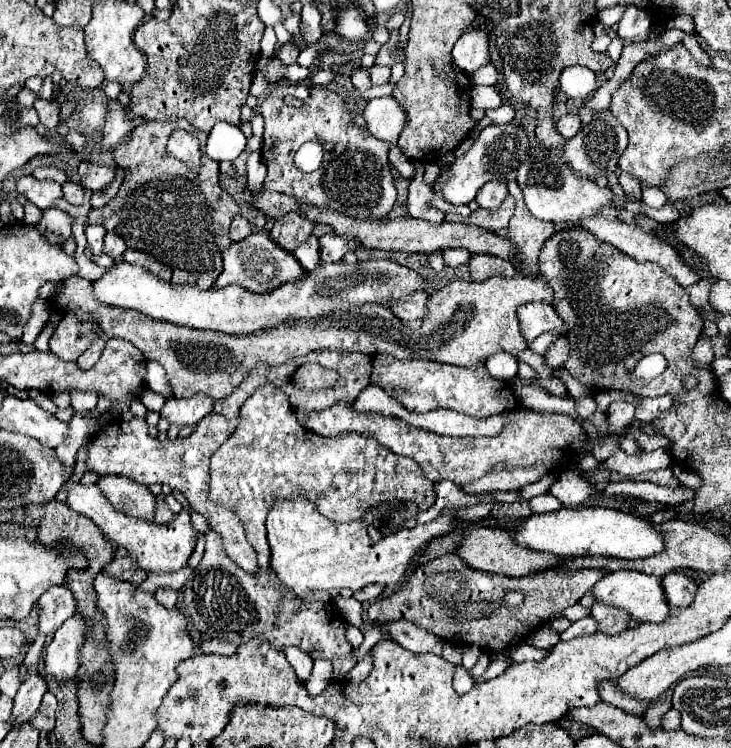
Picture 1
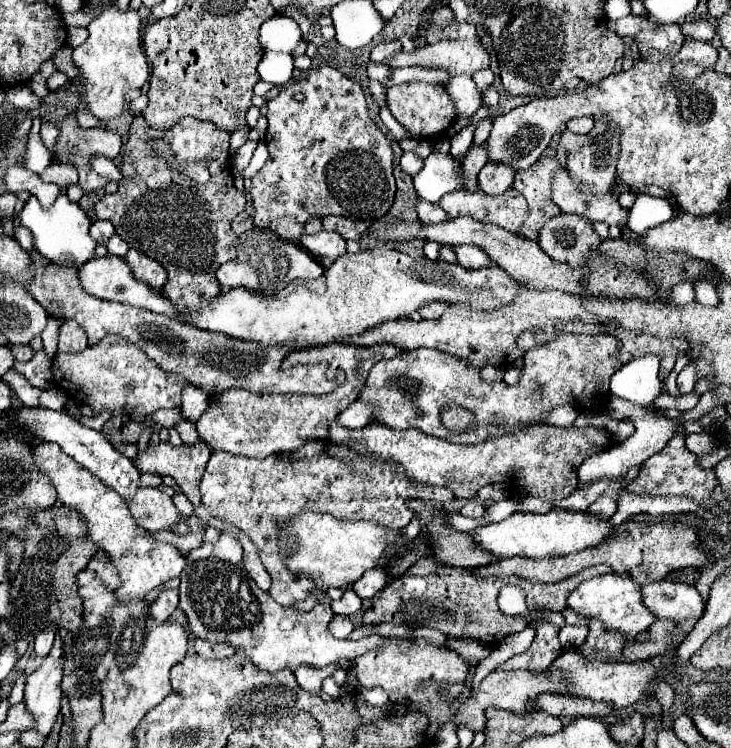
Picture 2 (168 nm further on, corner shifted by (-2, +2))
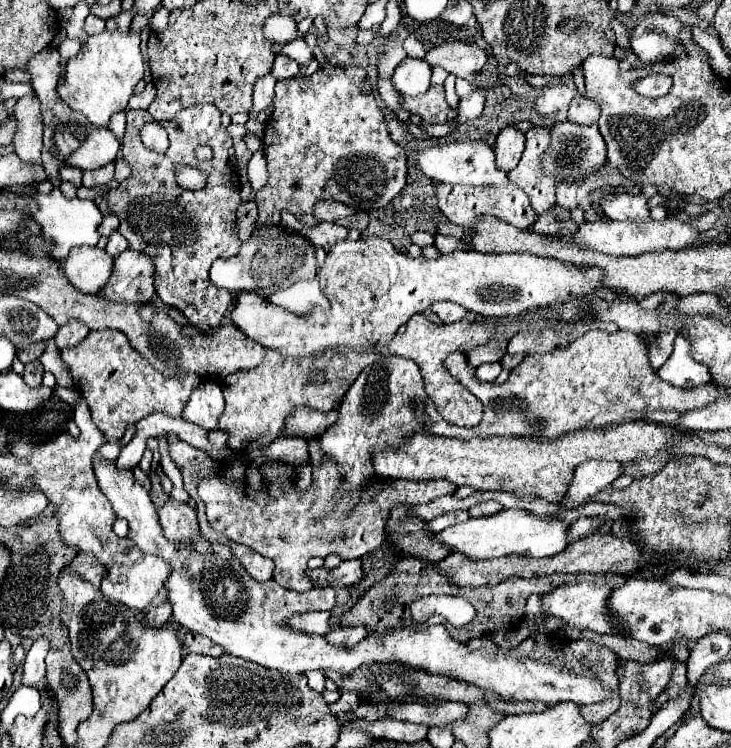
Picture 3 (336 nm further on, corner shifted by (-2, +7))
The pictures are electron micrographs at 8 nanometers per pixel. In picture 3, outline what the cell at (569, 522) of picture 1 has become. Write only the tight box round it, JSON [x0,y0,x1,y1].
[437,509,569,559]

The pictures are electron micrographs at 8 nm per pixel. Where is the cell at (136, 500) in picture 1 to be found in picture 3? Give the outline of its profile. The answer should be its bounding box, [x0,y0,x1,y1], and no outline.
[159,499,199,547]

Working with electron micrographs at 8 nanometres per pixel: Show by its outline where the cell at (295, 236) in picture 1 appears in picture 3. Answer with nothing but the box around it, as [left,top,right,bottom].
[255,67,407,226]

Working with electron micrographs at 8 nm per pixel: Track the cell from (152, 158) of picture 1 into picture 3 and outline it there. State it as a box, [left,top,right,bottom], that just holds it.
[107,105,241,329]

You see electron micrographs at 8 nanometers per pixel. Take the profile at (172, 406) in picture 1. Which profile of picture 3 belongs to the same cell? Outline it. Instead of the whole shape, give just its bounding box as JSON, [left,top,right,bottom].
[99,439,123,461]

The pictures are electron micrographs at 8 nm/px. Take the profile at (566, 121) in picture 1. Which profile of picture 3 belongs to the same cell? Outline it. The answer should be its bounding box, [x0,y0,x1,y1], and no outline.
[569,99,599,125]

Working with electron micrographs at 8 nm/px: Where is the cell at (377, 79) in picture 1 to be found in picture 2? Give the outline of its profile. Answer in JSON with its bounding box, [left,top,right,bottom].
[389,40,489,76]

